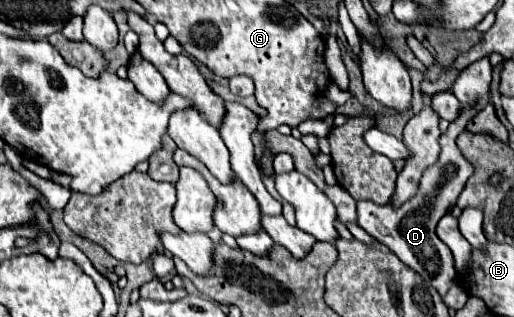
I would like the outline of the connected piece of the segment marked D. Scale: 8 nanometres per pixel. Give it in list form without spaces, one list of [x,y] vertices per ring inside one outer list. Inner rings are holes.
[[[464,106],[460,118],[452,122],[448,130],[440,136],[438,140],[442,148],[440,158],[434,166],[430,166],[422,174],[420,188],[414,198],[410,198],[398,208],[394,208],[390,202],[384,206],[368,202],[368,200],[356,202],[358,226],[364,228],[370,236],[374,236],[378,242],[386,244],[402,262],[406,262],[406,266],[416,270],[428,284],[432,284],[440,292],[440,296],[444,296],[448,288],[458,282],[458,274],[454,268],[454,258],[452,258],[450,248],[436,236],[436,224],[444,214],[448,214],[454,208],[470,174],[474,174],[474,166],[470,166],[470,162],[462,156],[462,152],[456,146],[456,136],[466,128],[468,120],[474,118],[476,112],[478,112],[476,106],[474,108]]]

